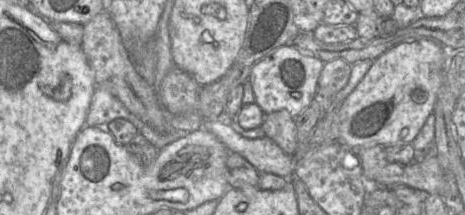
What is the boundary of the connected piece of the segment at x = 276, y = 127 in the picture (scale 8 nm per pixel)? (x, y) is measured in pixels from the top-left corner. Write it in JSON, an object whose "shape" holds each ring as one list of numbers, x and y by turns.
{"shape":[[287,110,264,114,260,127,263,128,265,136,272,139,285,153,294,154,298,146,295,118]]}

